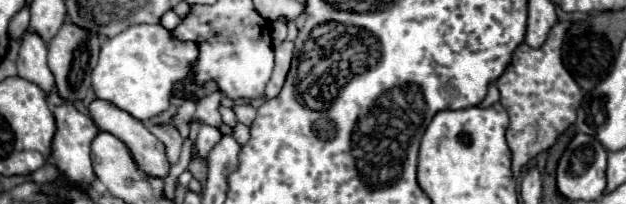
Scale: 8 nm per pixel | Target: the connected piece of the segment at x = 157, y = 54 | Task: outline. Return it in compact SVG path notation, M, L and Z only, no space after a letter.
M135 24L107 38L101 44L99 62L93 68L93 92L101 100L109 100L139 120L153 118L169 108L171 90L187 78L187 72L199 58L195 42L183 42L161 24Z

